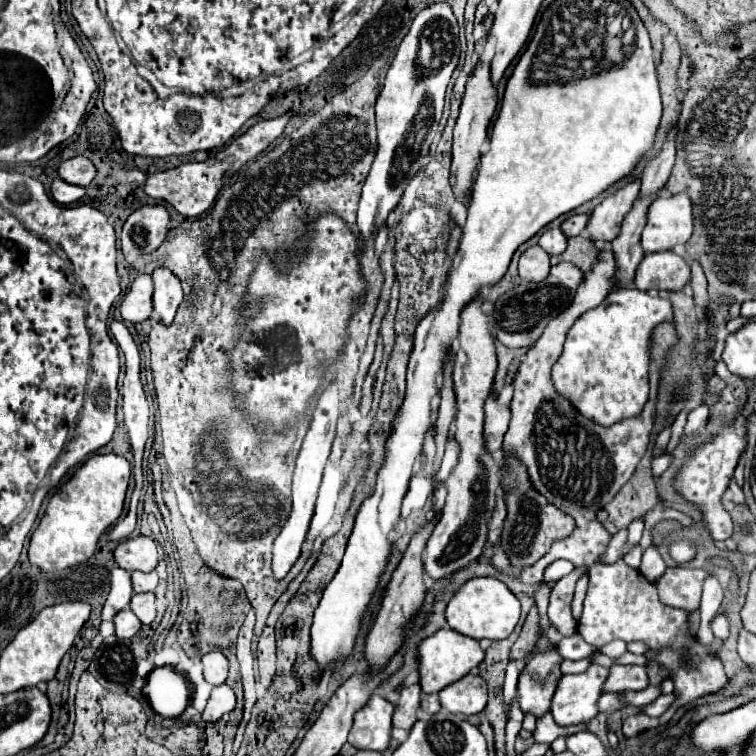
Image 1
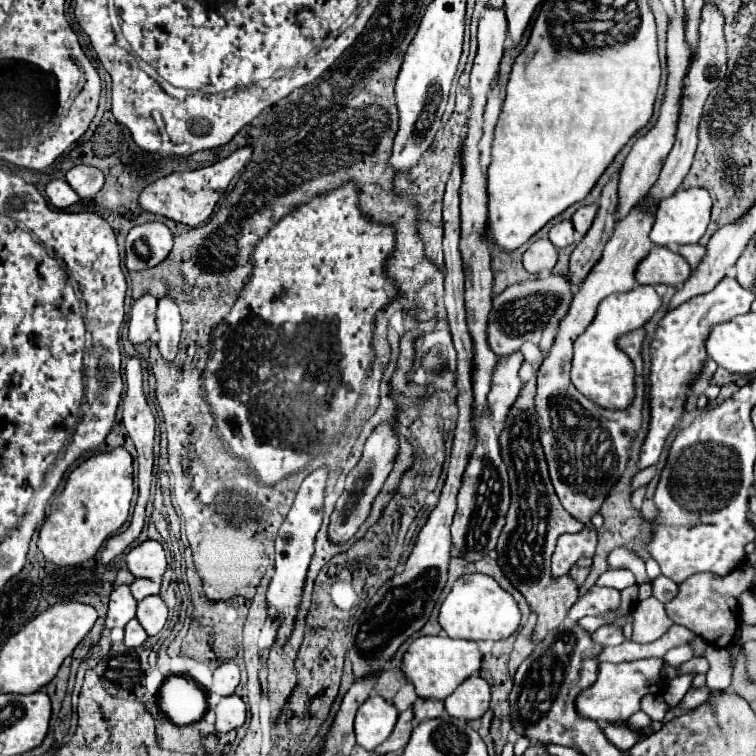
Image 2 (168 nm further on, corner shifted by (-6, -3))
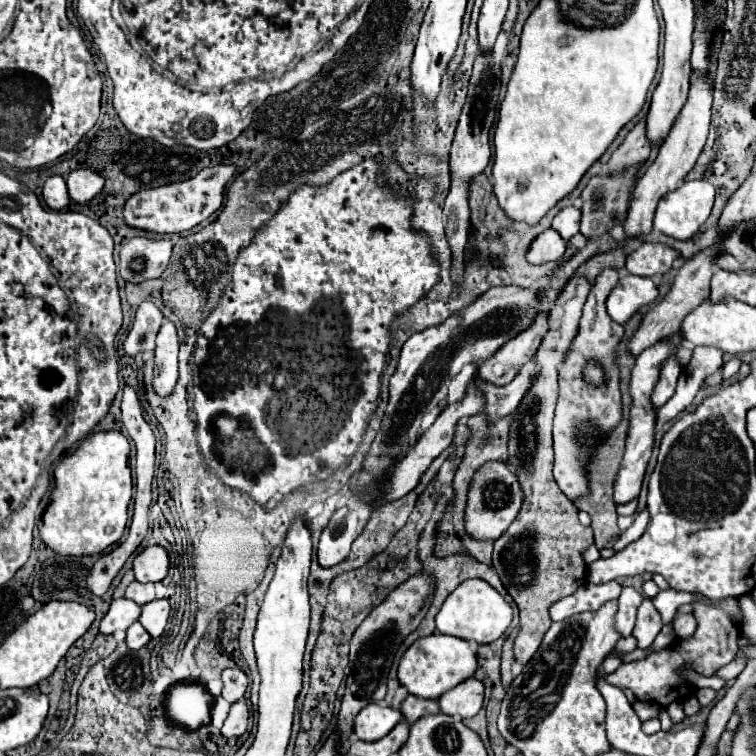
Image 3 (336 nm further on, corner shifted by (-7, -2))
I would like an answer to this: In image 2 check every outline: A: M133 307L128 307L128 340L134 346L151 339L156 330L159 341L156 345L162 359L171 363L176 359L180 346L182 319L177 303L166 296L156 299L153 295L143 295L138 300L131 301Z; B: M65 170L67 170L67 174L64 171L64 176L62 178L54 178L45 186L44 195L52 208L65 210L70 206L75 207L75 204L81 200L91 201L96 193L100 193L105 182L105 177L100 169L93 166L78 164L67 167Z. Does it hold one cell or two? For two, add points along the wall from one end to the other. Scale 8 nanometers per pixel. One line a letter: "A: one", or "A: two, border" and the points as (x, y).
A: two, border (158, 299), (155, 309), (156, 329)
B: two, border (64, 176), (66, 182), (80, 200)

